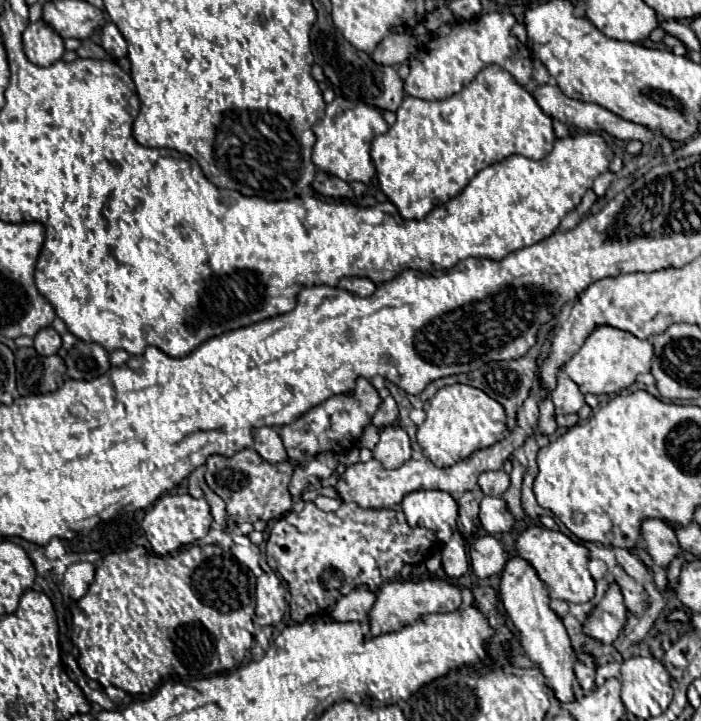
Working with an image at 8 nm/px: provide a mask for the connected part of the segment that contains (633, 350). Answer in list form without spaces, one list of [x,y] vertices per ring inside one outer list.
[[[598,325],[580,351],[576,351],[570,361],[564,363],[564,373],[582,389],[582,393],[618,393],[624,387],[632,385],[636,381],[638,373],[648,373],[650,371],[650,361],[654,355],[654,347],[650,341],[642,341],[634,337],[628,331],[610,327],[610,325]]]

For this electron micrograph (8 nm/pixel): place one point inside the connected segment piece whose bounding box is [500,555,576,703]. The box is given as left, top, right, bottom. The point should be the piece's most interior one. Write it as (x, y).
(542, 635)

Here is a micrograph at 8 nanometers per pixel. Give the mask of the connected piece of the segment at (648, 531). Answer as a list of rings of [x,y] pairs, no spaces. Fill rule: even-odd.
[[[644,519],[640,525],[640,535],[656,565],[668,567],[670,561],[680,553],[674,529],[662,519]]]

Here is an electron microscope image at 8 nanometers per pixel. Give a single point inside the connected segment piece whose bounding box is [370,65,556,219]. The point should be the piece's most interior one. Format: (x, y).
(429, 155)

